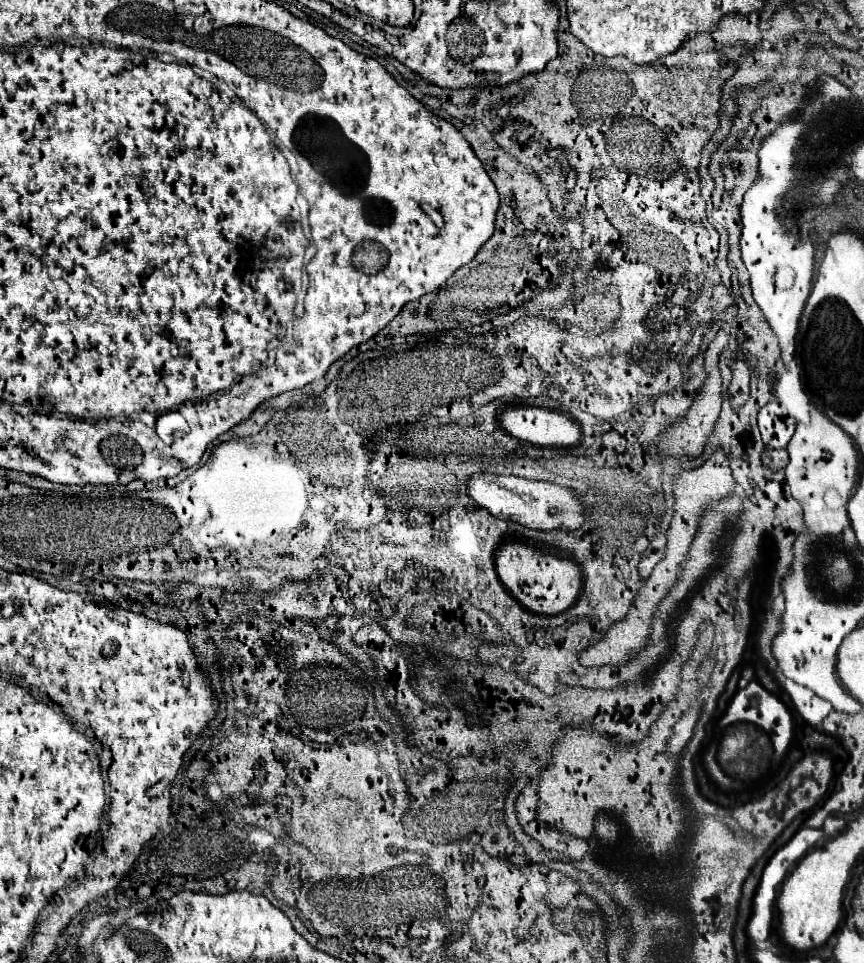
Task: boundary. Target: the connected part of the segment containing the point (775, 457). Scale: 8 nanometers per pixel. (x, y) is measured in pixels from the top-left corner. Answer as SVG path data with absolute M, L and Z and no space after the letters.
M766 449L762 455L764 463L774 469L784 469L788 465L788 451L786 449Z

